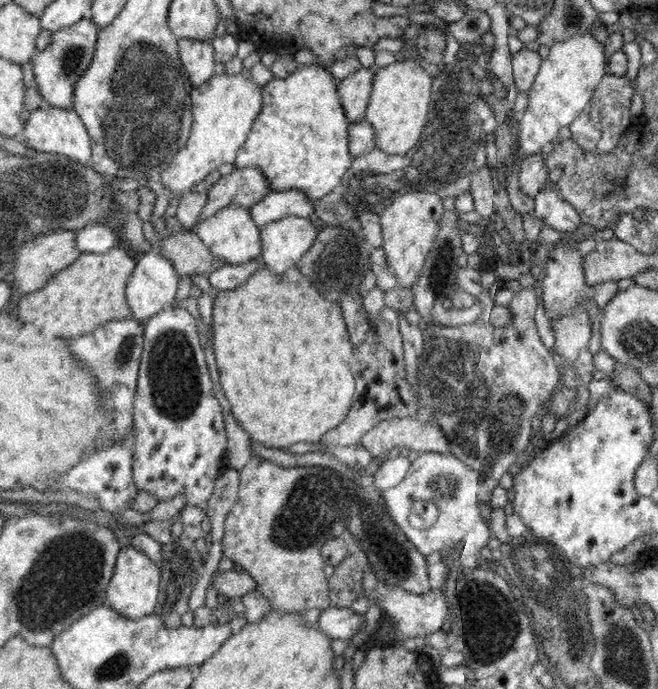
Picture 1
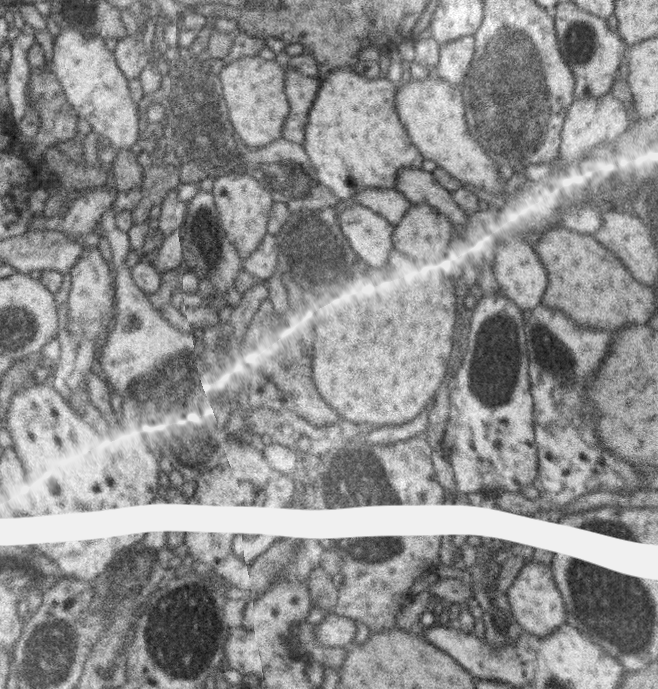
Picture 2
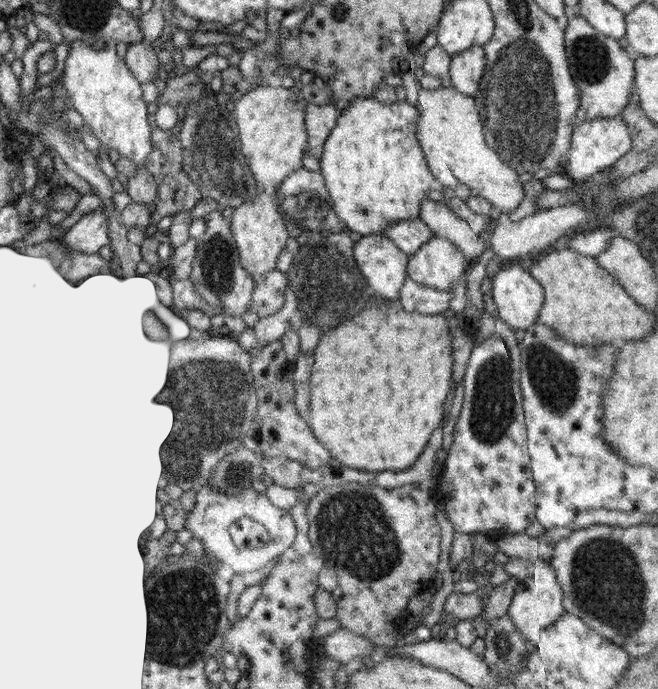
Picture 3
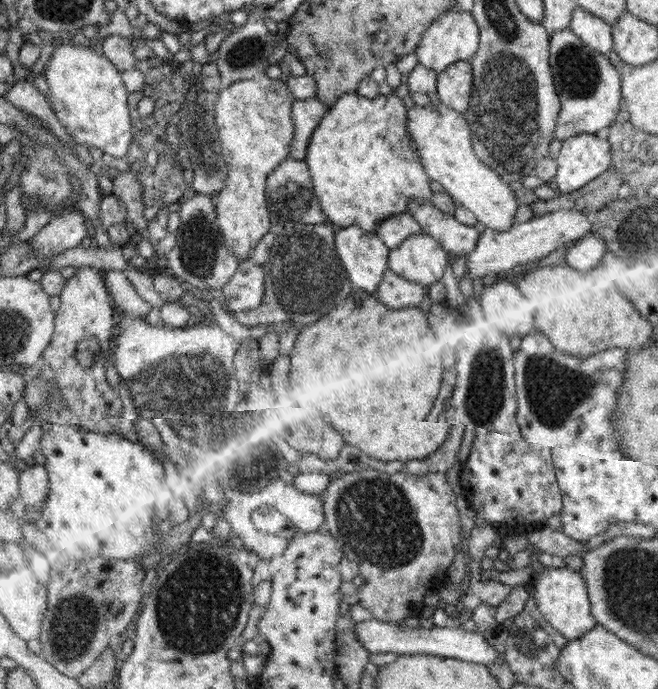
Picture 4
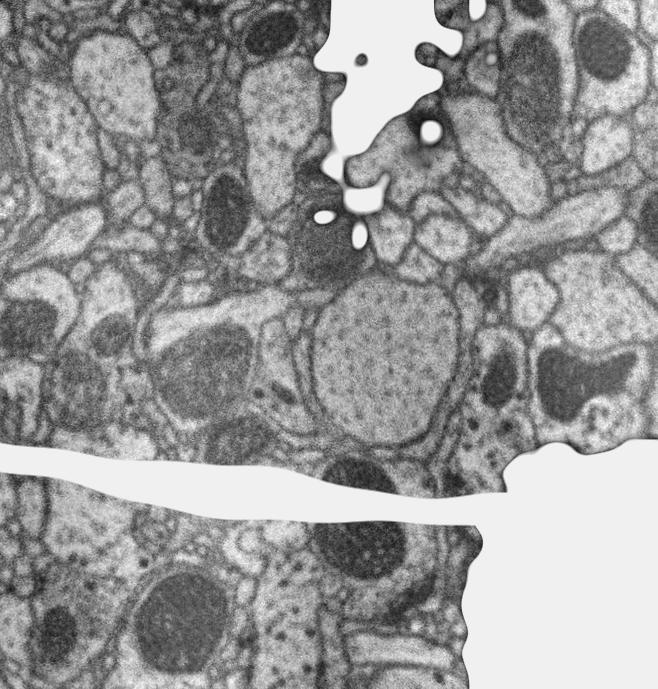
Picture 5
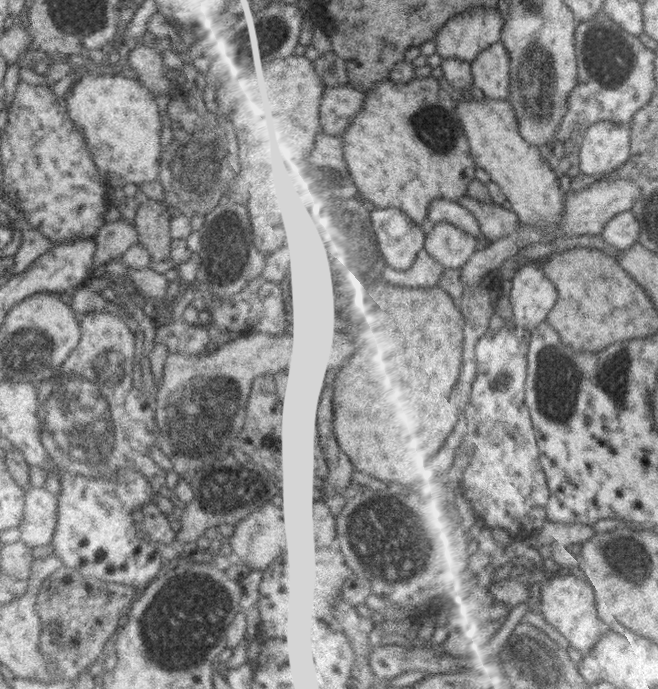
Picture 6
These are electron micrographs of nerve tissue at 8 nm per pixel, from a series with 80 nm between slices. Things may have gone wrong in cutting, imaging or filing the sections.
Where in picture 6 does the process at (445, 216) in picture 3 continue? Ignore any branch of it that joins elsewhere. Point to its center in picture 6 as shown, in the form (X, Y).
(494, 221)

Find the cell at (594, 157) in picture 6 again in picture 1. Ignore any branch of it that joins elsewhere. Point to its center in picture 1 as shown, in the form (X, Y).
(56, 131)

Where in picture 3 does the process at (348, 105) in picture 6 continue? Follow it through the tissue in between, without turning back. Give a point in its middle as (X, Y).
(320, 119)

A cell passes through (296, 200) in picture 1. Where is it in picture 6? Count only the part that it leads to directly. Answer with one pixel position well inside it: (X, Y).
(441, 210)

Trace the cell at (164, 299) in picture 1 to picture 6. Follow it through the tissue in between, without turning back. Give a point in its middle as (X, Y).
(531, 296)

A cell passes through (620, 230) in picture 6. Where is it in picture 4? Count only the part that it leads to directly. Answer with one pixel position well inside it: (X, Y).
(586, 254)

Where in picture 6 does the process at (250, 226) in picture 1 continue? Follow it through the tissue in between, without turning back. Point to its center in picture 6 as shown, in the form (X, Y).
(451, 247)

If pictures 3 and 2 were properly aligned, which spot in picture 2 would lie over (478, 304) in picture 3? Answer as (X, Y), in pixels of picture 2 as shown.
(482, 263)

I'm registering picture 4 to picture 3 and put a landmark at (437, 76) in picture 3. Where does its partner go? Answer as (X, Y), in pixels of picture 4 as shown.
(419, 88)

